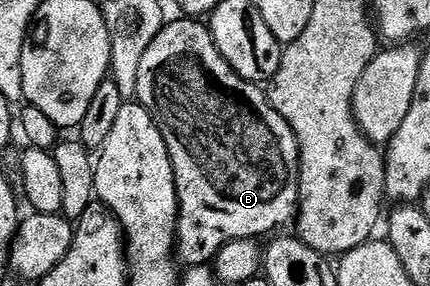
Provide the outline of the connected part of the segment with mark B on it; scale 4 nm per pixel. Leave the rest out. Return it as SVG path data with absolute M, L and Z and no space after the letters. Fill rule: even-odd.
M180 17L174 21L166 22L161 32L147 45L147 53L143 53L143 65L139 65L139 85L135 96L136 102L142 103L156 121L159 133L163 133L163 141L167 141L167 149L171 157L171 165L175 173L175 185L177 186L177 200L179 201L179 217L177 218L177 245L175 255L186 268L204 267L212 264L216 259L219 249L231 241L240 239L257 239L284 223L292 224L297 217L297 204L301 201L301 150L297 144L295 133L287 121L283 121L281 114L269 104L269 96L256 83L249 83L219 53L219 49L213 40L213 34L209 32L204 22L193 17Z

